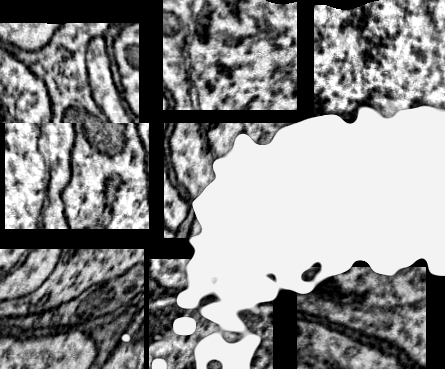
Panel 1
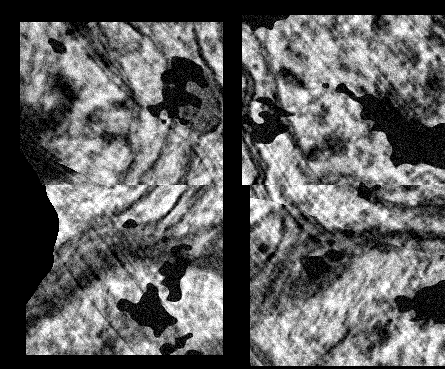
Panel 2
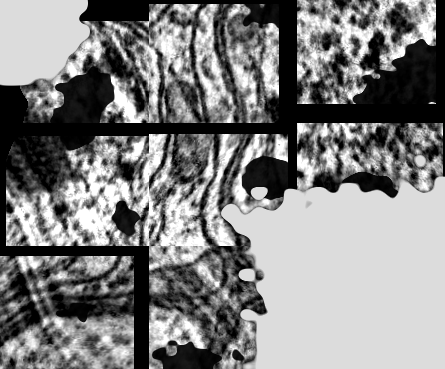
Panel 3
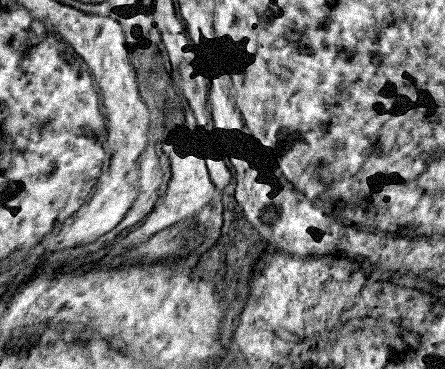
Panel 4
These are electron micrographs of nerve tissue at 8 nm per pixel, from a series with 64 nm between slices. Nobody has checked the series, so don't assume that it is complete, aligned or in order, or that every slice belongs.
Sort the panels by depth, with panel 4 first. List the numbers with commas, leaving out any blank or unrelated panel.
4, 3, 2, 1

